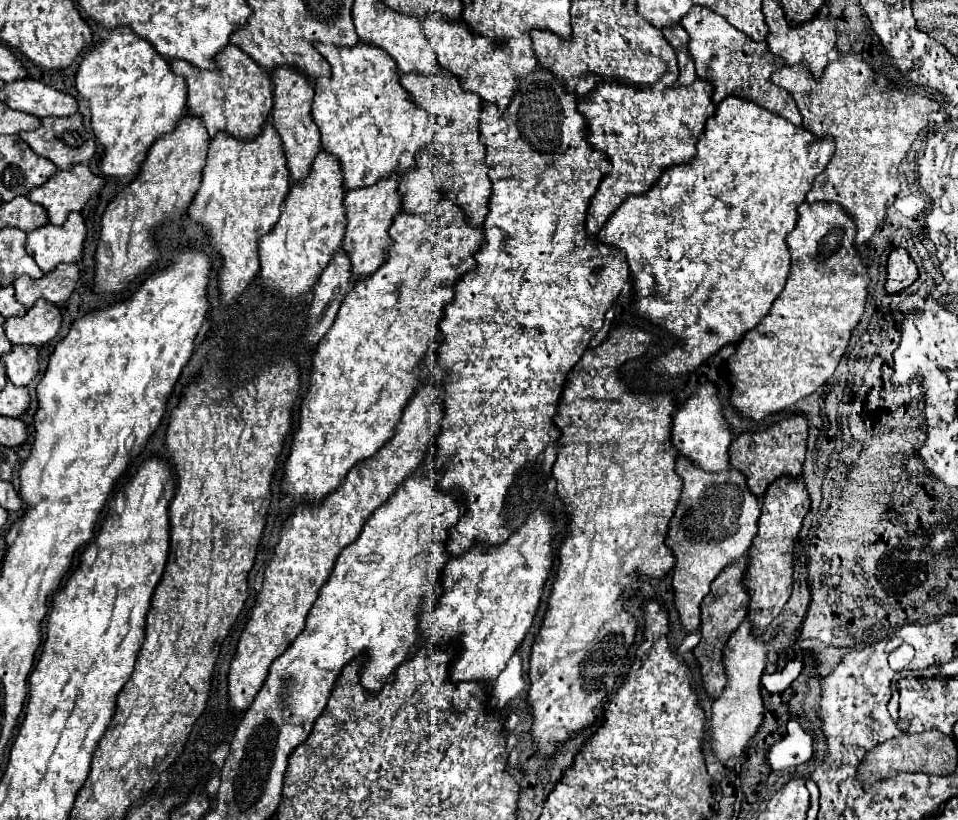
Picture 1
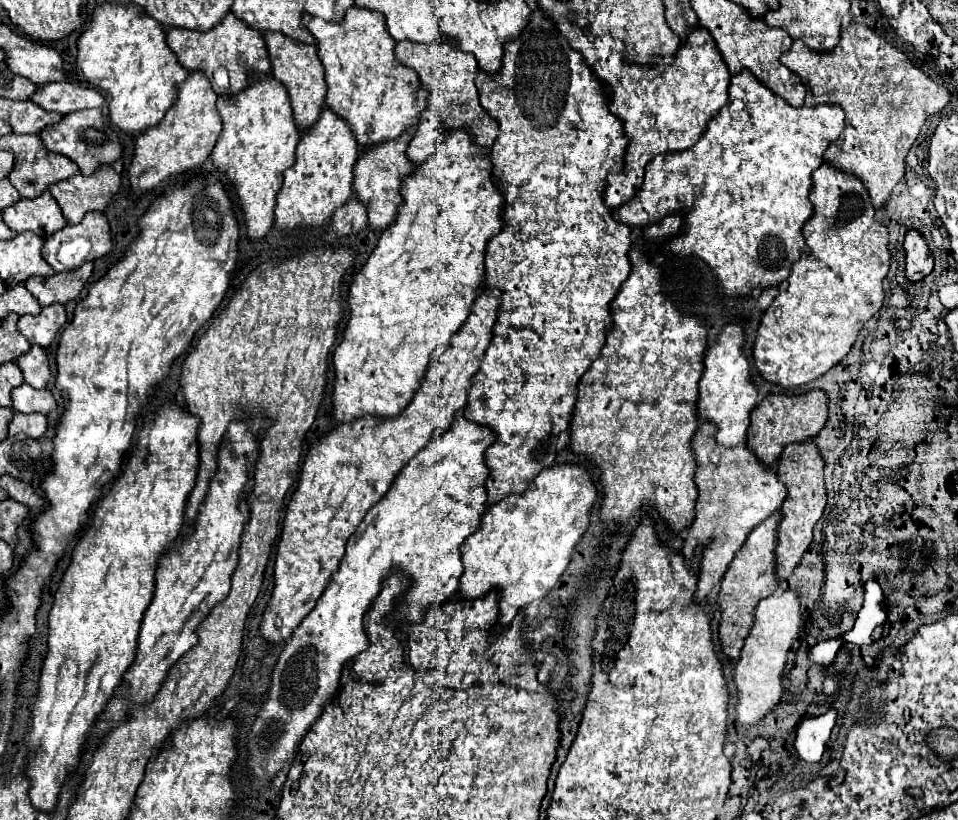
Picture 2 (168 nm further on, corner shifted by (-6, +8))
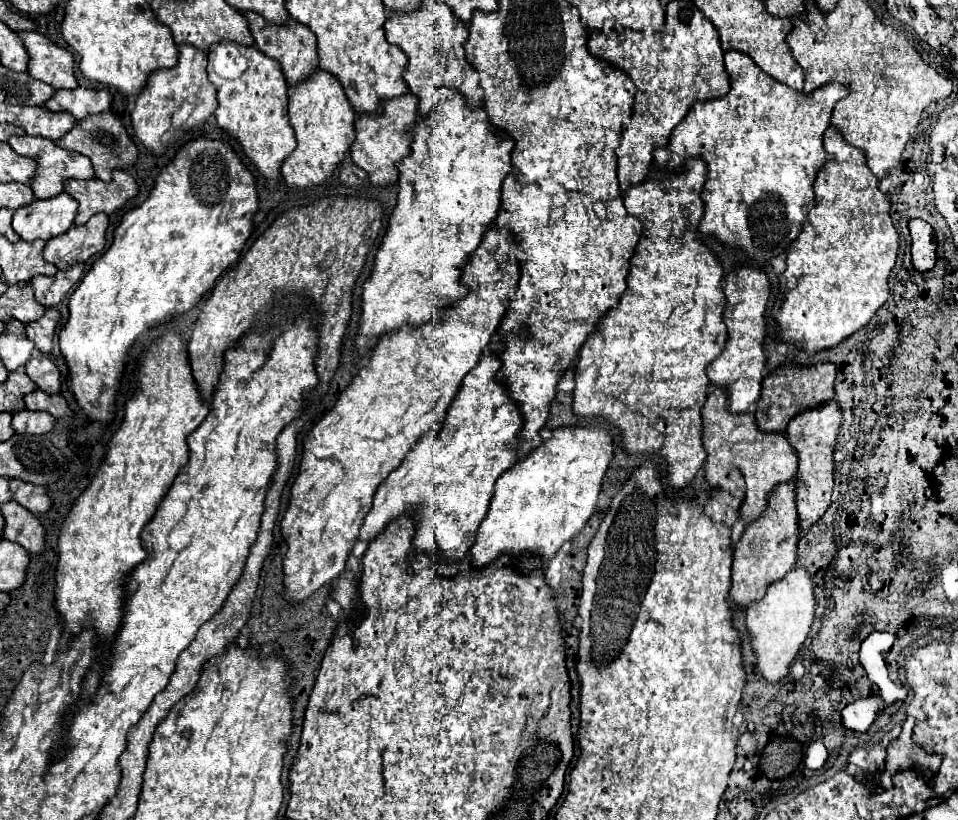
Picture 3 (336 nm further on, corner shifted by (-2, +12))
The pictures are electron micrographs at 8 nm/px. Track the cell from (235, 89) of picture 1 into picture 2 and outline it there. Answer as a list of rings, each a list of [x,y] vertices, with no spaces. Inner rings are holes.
[[[228,13],[212,31],[198,33],[198,31],[170,29],[166,39],[168,47],[176,53],[180,65],[186,67],[188,71],[202,71],[208,79],[212,79],[212,73],[218,67],[224,67],[230,75],[230,95],[238,95],[240,91],[248,89],[252,85],[254,75],[260,75],[260,71],[264,71],[266,77],[272,73],[262,33],[256,33],[252,27],[248,29],[248,25],[236,19],[232,13]]]

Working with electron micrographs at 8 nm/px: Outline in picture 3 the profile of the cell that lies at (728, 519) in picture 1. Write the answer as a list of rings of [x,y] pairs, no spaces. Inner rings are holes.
[[[716,387],[704,407],[702,407],[702,421],[704,421],[704,447],[706,447],[706,481],[712,489],[720,487],[722,481],[728,477],[732,467],[738,467],[744,475],[746,483],[746,497],[740,507],[740,515],[746,523],[756,521],[756,517],[764,511],[766,499],[774,485],[786,483],[796,477],[798,473],[798,453],[792,449],[784,431],[776,433],[762,433],[756,425],[754,413],[730,413],[728,411],[728,393],[724,387]]]

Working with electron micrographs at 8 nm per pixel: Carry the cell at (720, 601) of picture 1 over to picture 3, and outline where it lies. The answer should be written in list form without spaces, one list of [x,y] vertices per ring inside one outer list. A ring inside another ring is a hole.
[[[792,479],[788,483],[780,483],[768,495],[768,505],[764,513],[744,529],[740,541],[736,543],[730,599],[736,605],[748,607],[748,603],[756,601],[766,591],[768,583],[782,579],[796,565],[798,541],[800,541],[800,519],[796,509],[796,479]]]

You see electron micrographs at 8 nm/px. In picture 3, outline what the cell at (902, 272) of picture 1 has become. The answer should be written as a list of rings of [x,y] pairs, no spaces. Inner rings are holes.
[[[910,219],[912,235],[912,263],[916,271],[930,271],[936,263],[936,239],[930,223],[922,219]]]

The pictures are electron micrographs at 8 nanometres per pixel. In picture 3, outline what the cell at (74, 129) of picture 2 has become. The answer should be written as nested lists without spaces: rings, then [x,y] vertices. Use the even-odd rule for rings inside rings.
[[[110,111],[100,113],[100,115],[90,115],[88,119],[78,121],[76,127],[68,135],[64,135],[64,139],[60,139],[58,145],[68,149],[68,151],[76,151],[76,153],[82,153],[82,155],[90,157],[90,161],[94,165],[94,171],[96,171],[96,177],[106,181],[106,183],[112,181],[112,171],[114,169],[128,169],[138,161],[136,143],[130,139],[130,135],[126,133],[120,119]]]

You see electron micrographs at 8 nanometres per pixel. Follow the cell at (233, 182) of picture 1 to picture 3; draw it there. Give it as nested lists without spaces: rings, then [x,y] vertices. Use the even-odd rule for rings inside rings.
[[[254,45],[244,47],[244,55],[248,59],[248,69],[238,79],[222,79],[212,69],[212,59],[208,61],[208,77],[218,91],[218,109],[214,111],[216,123],[228,135],[240,141],[246,157],[258,167],[260,173],[274,187],[280,175],[282,161],[296,147],[294,131],[288,121],[288,85],[282,73],[282,67],[276,59],[264,55]]]

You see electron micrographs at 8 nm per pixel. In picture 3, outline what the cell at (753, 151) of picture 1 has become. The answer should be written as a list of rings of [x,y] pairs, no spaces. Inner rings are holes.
[[[726,51],[724,63],[730,75],[728,95],[694,103],[682,123],[674,127],[668,145],[654,151],[654,167],[658,171],[678,171],[678,165],[682,165],[684,159],[702,157],[708,163],[708,183],[702,191],[706,207],[700,221],[700,233],[718,237],[726,245],[746,251],[750,259],[764,265],[778,253],[788,251],[816,203],[814,179],[828,155],[822,145],[822,135],[830,127],[832,107],[848,95],[848,89],[842,83],[826,83],[812,93],[800,93],[772,79],[740,51]]]

